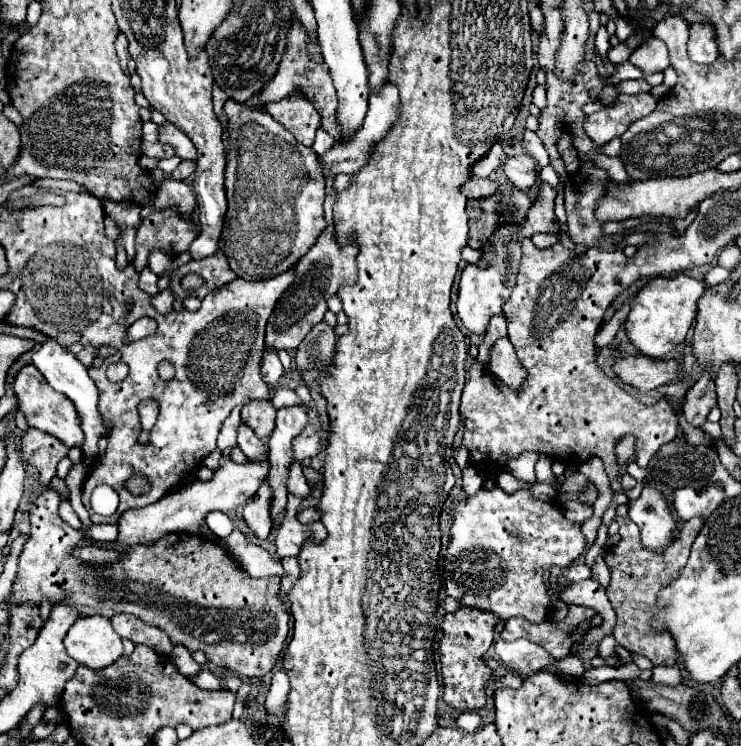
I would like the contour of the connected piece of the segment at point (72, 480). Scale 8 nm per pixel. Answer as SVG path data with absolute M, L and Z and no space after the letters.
M83 463L73 465L71 471L69 471L69 475L65 477L65 485L69 487L69 501L71 501L73 509L75 509L75 513L79 515L79 519L83 521L83 525L91 525L89 517L85 517L85 507L81 503L81 487L83 487L83 477L85 477L83 473L85 473Z

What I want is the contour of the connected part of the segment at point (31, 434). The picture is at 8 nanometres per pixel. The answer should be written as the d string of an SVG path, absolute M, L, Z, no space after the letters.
M29 427L21 437L19 451L23 453L23 461L33 465L41 473L41 483L47 487L55 475L57 463L67 457L69 449L63 447L59 439L51 437L49 433Z

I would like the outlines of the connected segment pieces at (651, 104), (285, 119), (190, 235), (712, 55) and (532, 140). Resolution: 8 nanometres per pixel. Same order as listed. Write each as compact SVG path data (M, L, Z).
M637 93L637 95L619 95L615 103L603 107L597 113L587 115L583 129L587 137L595 145L605 145L615 137L621 137L625 129L629 129L631 121L639 121L647 117L655 109L657 101L651 93Z
M293 95L287 97L279 103L269 103L265 107L265 111L283 127L287 127L295 139L299 143L303 143L305 147L313 145L315 139L315 131L319 129L319 113L315 113L313 105L301 97L301 95Z
M175 207L151 213L137 229L137 255L133 261L137 273L145 269L151 251L163 249L167 255L177 257L189 249L197 235L197 227L191 221L181 219Z
M695 23L691 25L691 37L689 37L689 57L695 63L711 65L719 55L719 49L715 45L715 33L711 25Z
M525 131L525 135L523 135L523 147L525 147L525 151L527 151L539 165L547 165L547 163L549 163L547 151L545 151L543 143L539 141L539 137L537 137L533 131Z

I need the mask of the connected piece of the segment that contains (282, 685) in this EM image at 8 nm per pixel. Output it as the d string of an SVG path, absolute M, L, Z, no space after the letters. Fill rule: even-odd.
M275 671L269 693L265 697L265 709L275 715L279 719L279 723L283 721L283 709L285 709L285 699L289 693L289 679L285 671Z

